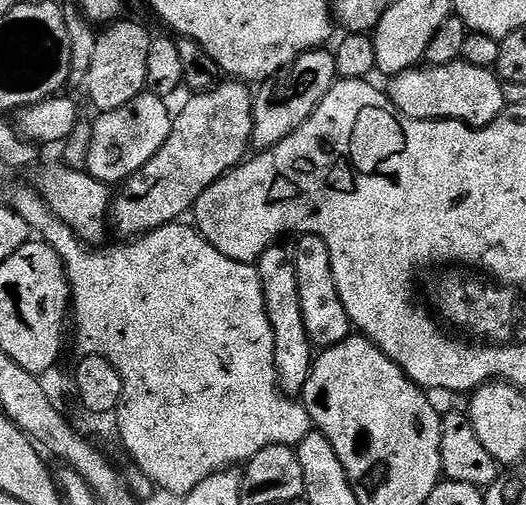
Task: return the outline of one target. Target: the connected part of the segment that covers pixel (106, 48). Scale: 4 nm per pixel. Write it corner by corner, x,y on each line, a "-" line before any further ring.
121,18
107,25
94,42
94,55
82,88
83,91
88,91
88,100
96,107
97,113
118,110
126,106
126,102
138,98
148,87
146,62
154,36
138,21
128,19

